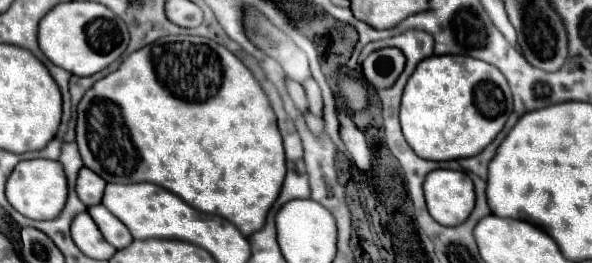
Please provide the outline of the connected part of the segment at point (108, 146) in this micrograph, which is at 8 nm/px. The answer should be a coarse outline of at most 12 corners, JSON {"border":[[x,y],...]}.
{"border":[[164,36],[78,104],[84,166],[244,236],[286,176],[222,44]]}

